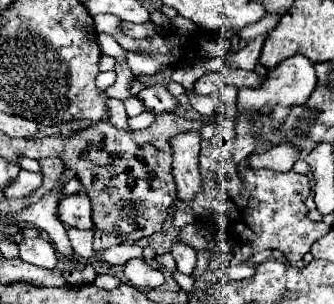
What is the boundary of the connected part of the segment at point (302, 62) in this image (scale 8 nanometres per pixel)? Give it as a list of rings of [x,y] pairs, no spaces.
[[[293,55],[271,71],[271,75],[265,79],[261,89],[239,89],[237,109],[243,113],[255,113],[261,105],[277,105],[277,107],[303,105],[305,101],[309,101],[315,87],[317,87],[317,75],[315,75],[313,63],[309,63],[307,57]]]

